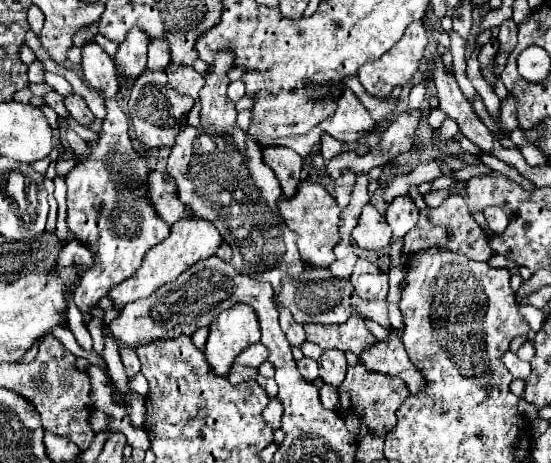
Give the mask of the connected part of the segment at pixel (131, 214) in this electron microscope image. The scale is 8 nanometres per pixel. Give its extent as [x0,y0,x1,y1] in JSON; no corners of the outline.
[68,40,170,324]

